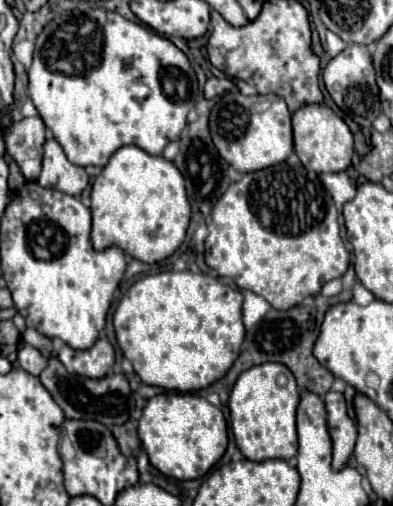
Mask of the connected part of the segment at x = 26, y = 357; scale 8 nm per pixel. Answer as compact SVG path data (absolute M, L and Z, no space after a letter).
M21 341L21 347L19 347L19 351L17 351L17 361L19 361L19 365L21 365L27 373L31 373L31 375L39 375L39 373L43 371L43 367L47 365L47 361L45 361L45 357L41 355L41 351L35 349L35 347L31 347L31 345L25 343L25 341Z

